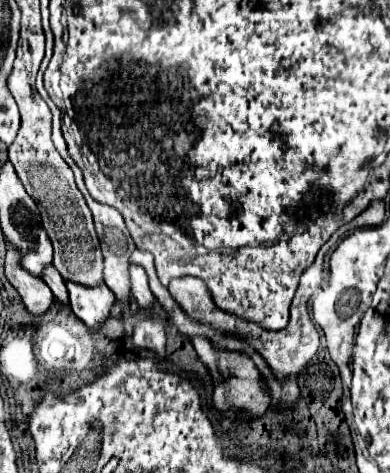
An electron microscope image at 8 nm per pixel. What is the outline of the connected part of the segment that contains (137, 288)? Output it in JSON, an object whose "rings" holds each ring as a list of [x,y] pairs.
{"rings":[[[130,265],[128,273],[130,273],[130,291],[132,291],[134,299],[138,301],[140,309],[150,309],[154,303],[154,295],[148,287],[146,271],[140,265]]]}

